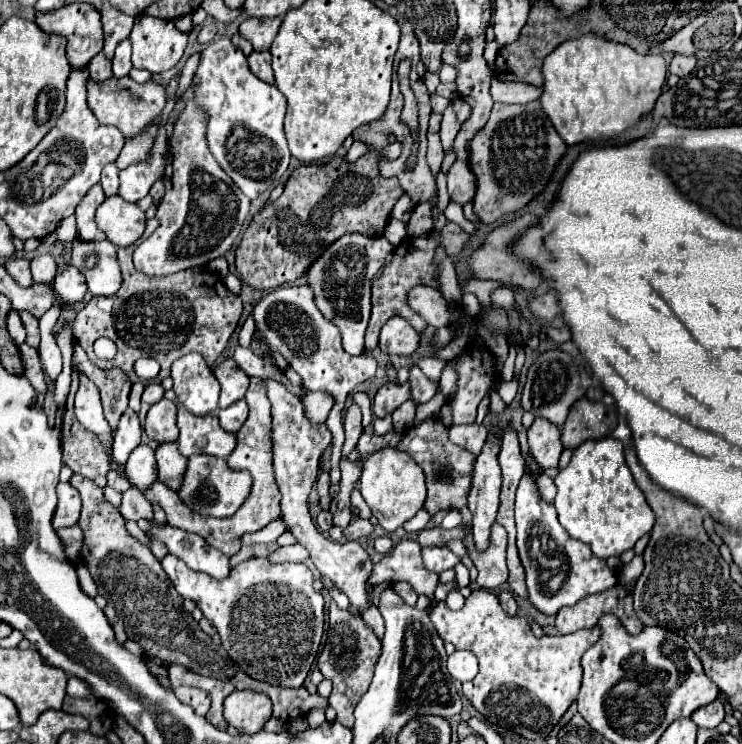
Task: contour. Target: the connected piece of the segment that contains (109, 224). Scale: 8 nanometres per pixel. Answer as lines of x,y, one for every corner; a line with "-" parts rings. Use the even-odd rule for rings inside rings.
110,196
98,206
96,224
114,246
122,248
134,244
142,236
146,216
136,204
120,196

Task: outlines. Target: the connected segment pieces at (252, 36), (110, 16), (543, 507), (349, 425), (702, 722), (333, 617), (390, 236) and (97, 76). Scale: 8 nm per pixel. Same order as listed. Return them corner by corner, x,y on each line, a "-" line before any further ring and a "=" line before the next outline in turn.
246,18
240,24
240,36
252,42
254,50
268,50
280,30
280,18
=
104,2
100,12
102,12
102,24
104,24
104,54
106,54
106,58
112,58
116,44
122,38
130,36
134,18
122,14
118,8
110,6
108,2
=
524,474
516,492
516,528
518,552
526,570
528,602
542,614
554,616
564,606
574,606
586,596
616,586
616,572
612,572
602,558
594,556
590,546
570,538
566,530
562,530
554,506
540,498
532,474
=
352,404
346,414
344,414
344,432
346,432
346,442
342,446
342,458
348,458
348,454
354,450
358,438
362,436
364,428
362,428
362,414
360,414
360,406
=
716,698
714,702
698,708
690,720
698,726
698,728
716,728
722,720
724,720
724,704
720,698
=
330,602
328,606
328,638
326,646
318,656
318,670
322,672
324,678
332,680
334,690
330,696
330,706
338,712
338,722
342,726
352,728
352,712
358,700
366,694
372,676
374,676
374,666
380,658
380,640
374,636
374,632
364,626
362,618
358,614
350,614
348,610
340,610
336,602
=
390,218
388,226
386,226
386,232
384,232
384,236
386,236
386,239
391,244
398,246
404,240
406,240
406,236
408,236
406,224
404,224
404,222
400,222
400,220
396,220
396,218
=
96,54
94,60
90,60
88,64
88,70
90,70
90,78
96,82
96,84
102,84
104,80
108,80
112,76
112,70
110,70
110,60
104,58
104,54

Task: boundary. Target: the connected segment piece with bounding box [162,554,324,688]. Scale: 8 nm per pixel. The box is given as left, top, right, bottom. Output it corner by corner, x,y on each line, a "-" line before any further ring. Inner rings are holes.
168,554
162,560
162,568
172,580
178,594
196,602
196,606
204,612
204,618
218,630
222,638
222,646
230,654
230,658
240,664
240,668
252,676
254,680
284,686
284,688
302,688
304,680
310,672
318,656
318,646
324,630
324,596
312,588
312,572
306,564
270,564
266,558
250,558
238,564
232,574
224,580
214,580
202,572
188,570
188,566

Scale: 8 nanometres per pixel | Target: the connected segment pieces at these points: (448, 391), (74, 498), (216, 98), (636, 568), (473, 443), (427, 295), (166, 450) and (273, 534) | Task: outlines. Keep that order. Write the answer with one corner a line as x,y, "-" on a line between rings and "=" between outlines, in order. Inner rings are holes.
454,360
450,361
445,368
442,371
439,385
440,389
439,390
445,397
450,397
454,396
454,392
456,389
456,382
457,382
457,374
456,370
454,370
=
68,482
58,484
58,506
56,506
56,512
52,518
52,526
54,528
74,526
78,522
78,514
80,514
78,490
74,490
=
226,38
212,42
206,50
202,50
202,62
194,76
194,82
198,84
198,102
202,102
210,114
210,152
250,200
258,198
282,178
290,162
290,150
282,128
286,98
274,84
266,84
256,78
250,72
242,50
=
634,556
630,564
626,564
622,570
620,570
620,576
618,576
618,584
622,586
634,586
634,582
638,580
638,576
642,574
644,570
644,562
642,562
642,556
=
478,424
451,425
448,435
452,443
466,448
474,456
478,456
482,452
484,442
486,442
488,428
486,426
478,426
=
414,286
406,294
408,306
434,328
450,324
450,304
442,298
442,294
432,286
=
176,442
160,444
156,448
156,462
158,462
158,480
164,482
168,488
178,490
188,464
188,458
184,458
178,452
178,444
=
281,519
270,522
263,529
253,532
247,533
242,536
241,544
242,545
253,545
256,543
268,544
275,542
277,538
286,532
288,527

